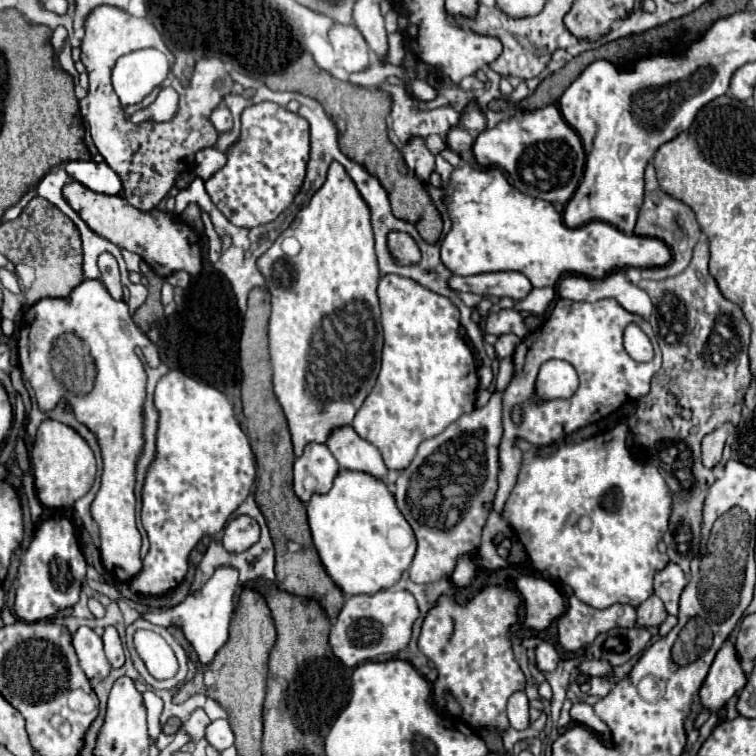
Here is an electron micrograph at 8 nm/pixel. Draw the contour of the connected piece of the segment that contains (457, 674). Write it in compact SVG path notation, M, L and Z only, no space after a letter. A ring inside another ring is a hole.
M489 586L465 606L459 606L453 598L441 598L423 622L419 650L433 660L439 670L439 678L433 684L435 702L443 706L443 694L451 692L463 708L465 722L471 726L507 728L507 698L517 690L525 690L525 676L513 660L511 642L507 640L507 630L517 620L517 608L517 592ZM441 622L453 622L449 636L441 632Z

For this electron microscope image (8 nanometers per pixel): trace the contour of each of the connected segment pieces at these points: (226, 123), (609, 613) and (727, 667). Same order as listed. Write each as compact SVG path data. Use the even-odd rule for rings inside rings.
M219 104L213 114L211 114L211 122L219 132L227 132L233 126L233 118L231 118L231 110L225 104Z
M569 596L565 614L557 620L559 642L565 650L579 650L585 644L591 644L601 632L611 628L631 628L637 624L635 608L613 604L605 610L595 610L575 596Z
M733 636L717 652L711 670L699 690L699 700L711 712L717 712L731 696L735 696L747 682L747 674L741 668L739 656L735 654Z

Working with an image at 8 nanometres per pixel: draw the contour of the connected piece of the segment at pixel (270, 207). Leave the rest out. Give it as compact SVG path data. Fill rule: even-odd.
M275 102L251 104L241 114L241 136L229 146L225 166L205 180L207 194L235 226L253 228L273 222L299 194L309 150L309 126L303 116Z

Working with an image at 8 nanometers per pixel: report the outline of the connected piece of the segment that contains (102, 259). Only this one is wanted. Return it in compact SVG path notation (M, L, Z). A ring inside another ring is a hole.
M105 252L99 256L99 270L101 270L101 282L105 284L105 288L109 290L109 294L119 300L121 298L121 278L119 278L119 266L117 266L117 260Z

